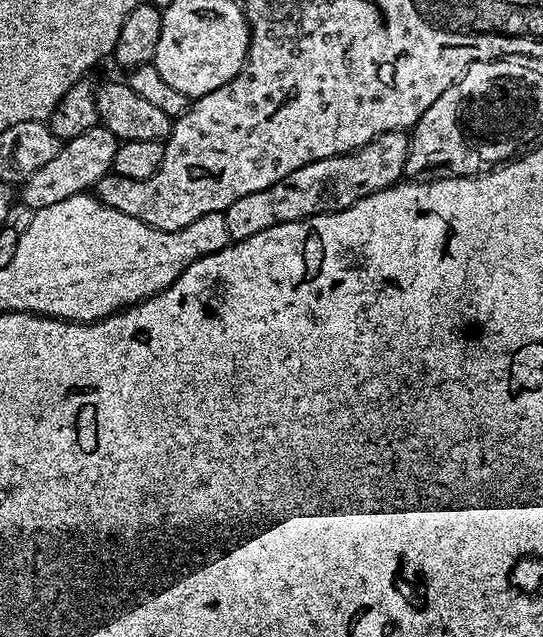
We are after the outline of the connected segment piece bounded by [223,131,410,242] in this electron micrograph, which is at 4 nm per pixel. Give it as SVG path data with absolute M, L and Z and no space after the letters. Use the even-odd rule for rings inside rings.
M407 131L383 132L366 146L310 162L294 170L294 174L286 174L282 182L266 186L266 190L254 190L254 194L238 198L234 206L223 212L229 241L245 240L250 234L258 234L282 222L305 220L307 216L316 216L320 212L337 212L354 206L354 202L378 190L386 190L404 176L409 139Z

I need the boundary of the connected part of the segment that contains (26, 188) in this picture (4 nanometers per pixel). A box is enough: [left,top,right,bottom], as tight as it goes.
[18,126,117,210]

